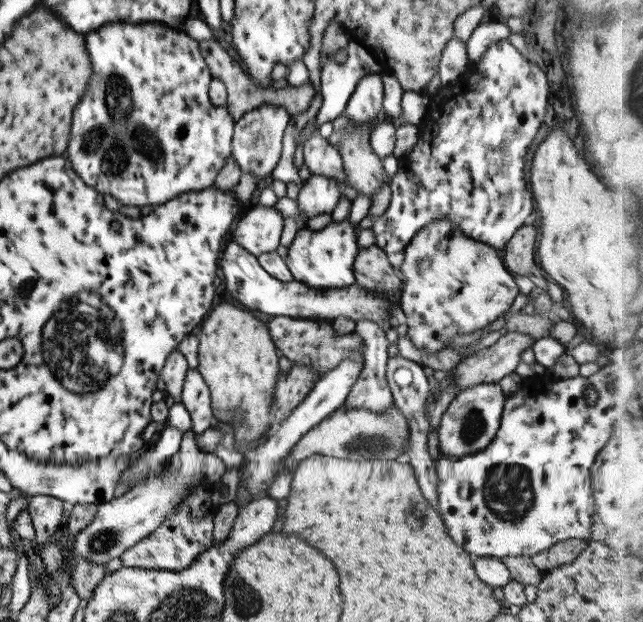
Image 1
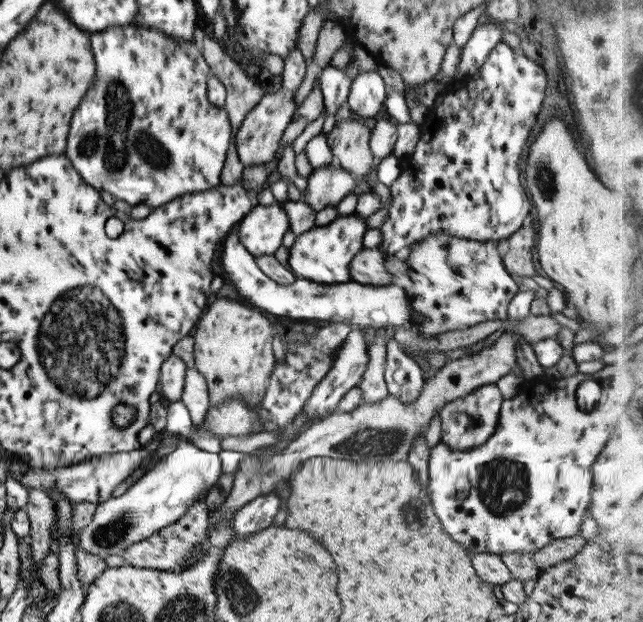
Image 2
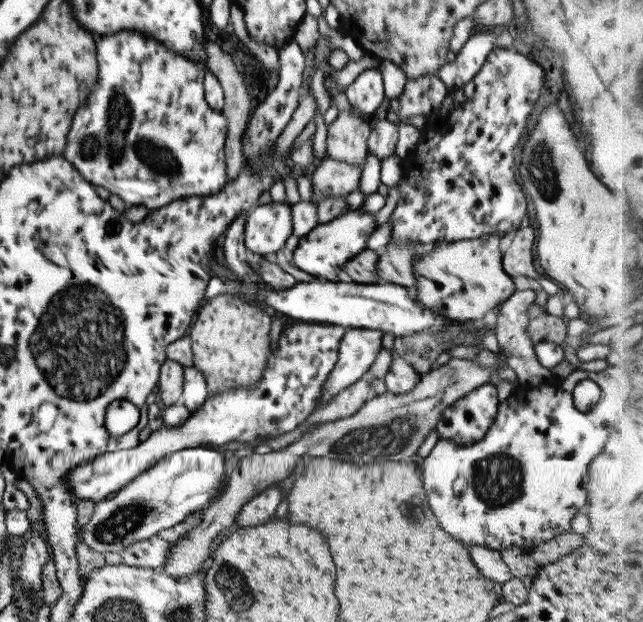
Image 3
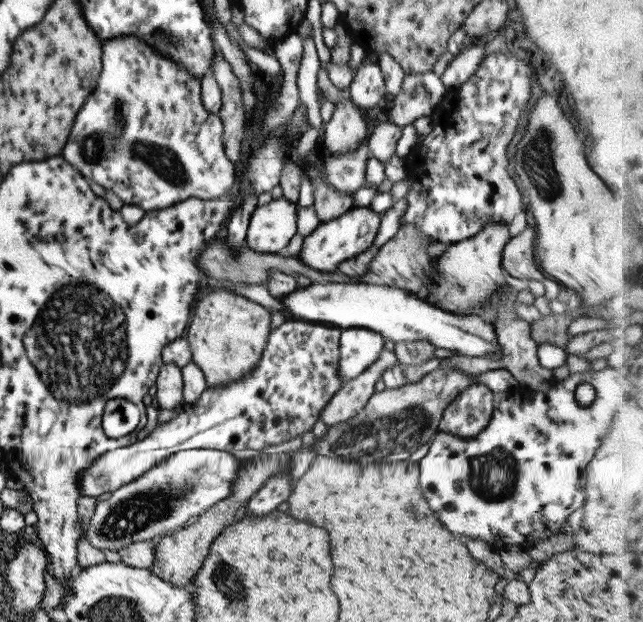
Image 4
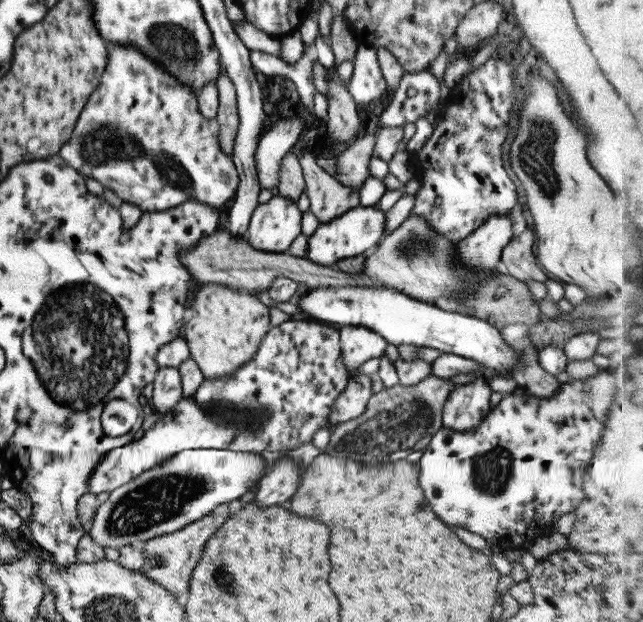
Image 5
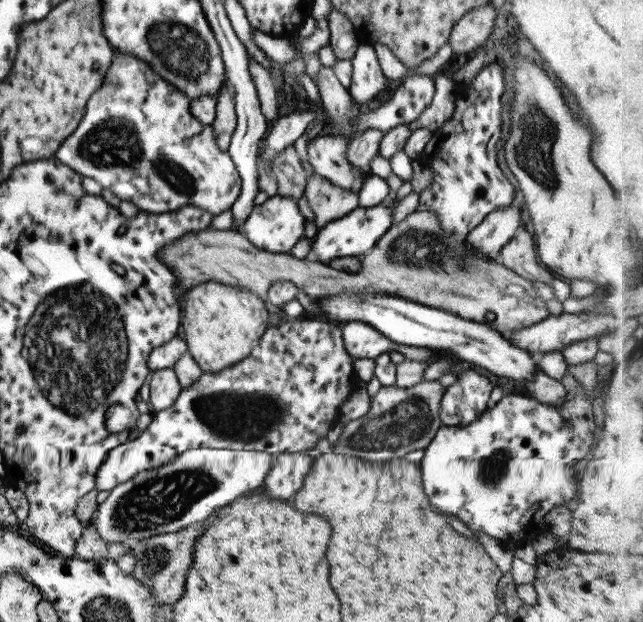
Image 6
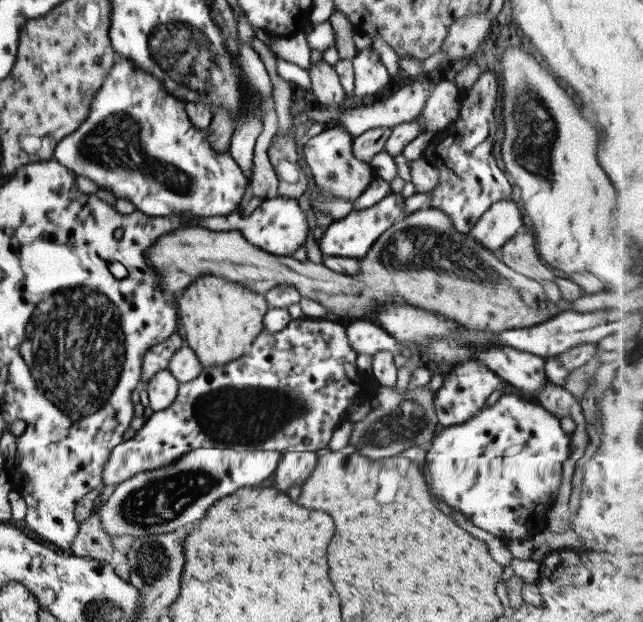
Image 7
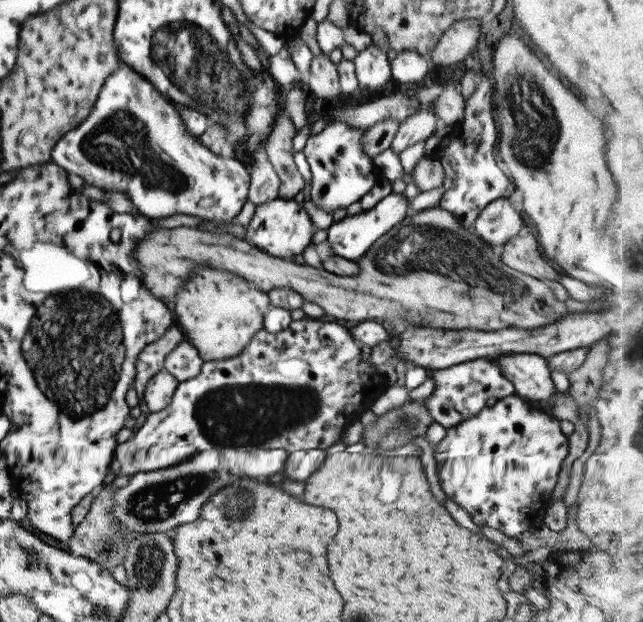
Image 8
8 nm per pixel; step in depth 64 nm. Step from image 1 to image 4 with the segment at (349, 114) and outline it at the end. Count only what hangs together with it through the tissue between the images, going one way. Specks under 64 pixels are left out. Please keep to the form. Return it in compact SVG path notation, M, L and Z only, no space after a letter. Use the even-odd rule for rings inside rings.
M364 50L363 58L349 84L348 100L357 108L371 109L377 106L379 100L386 93L380 68L375 62L369 62Z

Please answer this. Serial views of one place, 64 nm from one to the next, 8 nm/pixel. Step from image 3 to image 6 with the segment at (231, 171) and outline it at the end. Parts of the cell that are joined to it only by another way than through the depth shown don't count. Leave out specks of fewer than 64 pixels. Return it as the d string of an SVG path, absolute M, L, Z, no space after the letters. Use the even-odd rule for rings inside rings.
M223 83L216 94L214 120L210 125L213 128L215 144L220 148L221 152L228 150L231 135L233 135L236 128L233 98L232 90Z

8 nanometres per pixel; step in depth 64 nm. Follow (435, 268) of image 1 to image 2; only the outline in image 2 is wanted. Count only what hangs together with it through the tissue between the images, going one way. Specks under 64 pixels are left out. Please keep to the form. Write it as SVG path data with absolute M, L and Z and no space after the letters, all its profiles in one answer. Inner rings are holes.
M435 232L429 234L415 243L409 249L409 254L405 259L405 272L408 279L405 285L405 300L409 308L417 314L419 323L413 323L411 330L415 330L415 336L421 340L431 340L433 336L449 332L449 330L463 330L469 326L475 326L485 320L505 319L505 310L509 300L518 291L515 281L504 269L501 260L501 248L497 242L487 240L469 240L461 237L448 236Z

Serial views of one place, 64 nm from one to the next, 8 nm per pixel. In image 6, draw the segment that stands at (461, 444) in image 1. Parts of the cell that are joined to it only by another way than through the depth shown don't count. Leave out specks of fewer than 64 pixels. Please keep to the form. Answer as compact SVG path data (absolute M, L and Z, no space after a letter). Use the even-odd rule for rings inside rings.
M474 368L457 373L456 380L447 386L439 400L439 420L446 427L467 426L485 412L487 398L496 378Z

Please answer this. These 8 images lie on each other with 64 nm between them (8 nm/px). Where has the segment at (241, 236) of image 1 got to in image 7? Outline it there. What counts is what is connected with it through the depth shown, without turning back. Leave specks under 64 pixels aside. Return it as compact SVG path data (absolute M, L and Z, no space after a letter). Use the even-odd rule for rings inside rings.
M273 197L261 202L248 216L241 216L237 210L223 216L206 216L195 218L196 227L212 232L238 231L254 247L277 256L291 256L295 249L305 243L308 225L303 210L296 199Z

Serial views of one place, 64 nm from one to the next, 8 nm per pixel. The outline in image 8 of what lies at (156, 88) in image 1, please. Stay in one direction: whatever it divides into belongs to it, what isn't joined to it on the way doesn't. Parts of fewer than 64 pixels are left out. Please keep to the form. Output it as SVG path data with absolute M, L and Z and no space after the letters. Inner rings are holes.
M119 60L119 67L103 81L85 122L53 145L50 162L68 173L77 174L86 184L125 194L134 211L149 219L188 214L205 222L233 221L246 201L249 172L233 157L210 152L197 138L186 130L176 106L157 92L155 85Z

